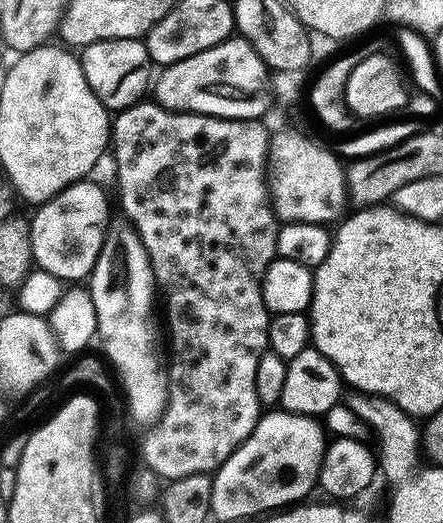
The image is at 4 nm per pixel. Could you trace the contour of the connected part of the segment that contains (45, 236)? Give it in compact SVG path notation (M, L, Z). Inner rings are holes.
M91 178L76 180L58 192L52 200L43 201L34 212L35 217L29 220L34 263L58 280L86 281L95 269L109 231L107 219L111 216L111 204L107 201L106 190L94 184Z

